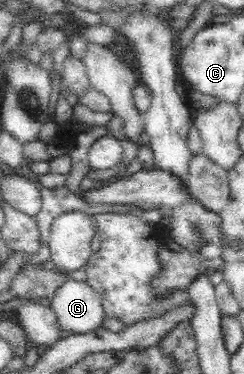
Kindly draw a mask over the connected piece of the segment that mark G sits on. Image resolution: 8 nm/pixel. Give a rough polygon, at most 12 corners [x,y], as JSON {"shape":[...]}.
{"shape":[[67,279],[50,305],[68,334],[104,320],[101,295]]}

